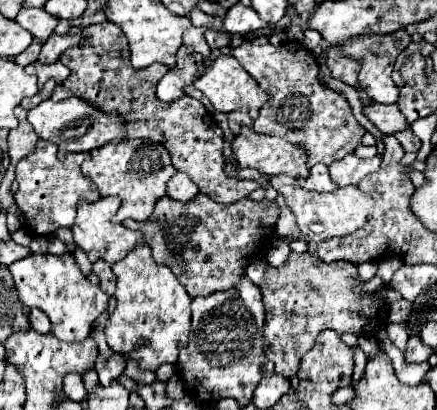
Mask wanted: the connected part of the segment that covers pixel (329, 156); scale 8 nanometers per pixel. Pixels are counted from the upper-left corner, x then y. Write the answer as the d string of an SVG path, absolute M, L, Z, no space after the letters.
M258 35L250 39L244 37L242 45L232 49L232 55L268 93L268 101L252 127L256 133L282 137L298 145L308 155L308 167L316 163L330 165L354 153L366 129L354 119L348 101L320 81L318 59L310 51L294 43L274 47L266 35Z

